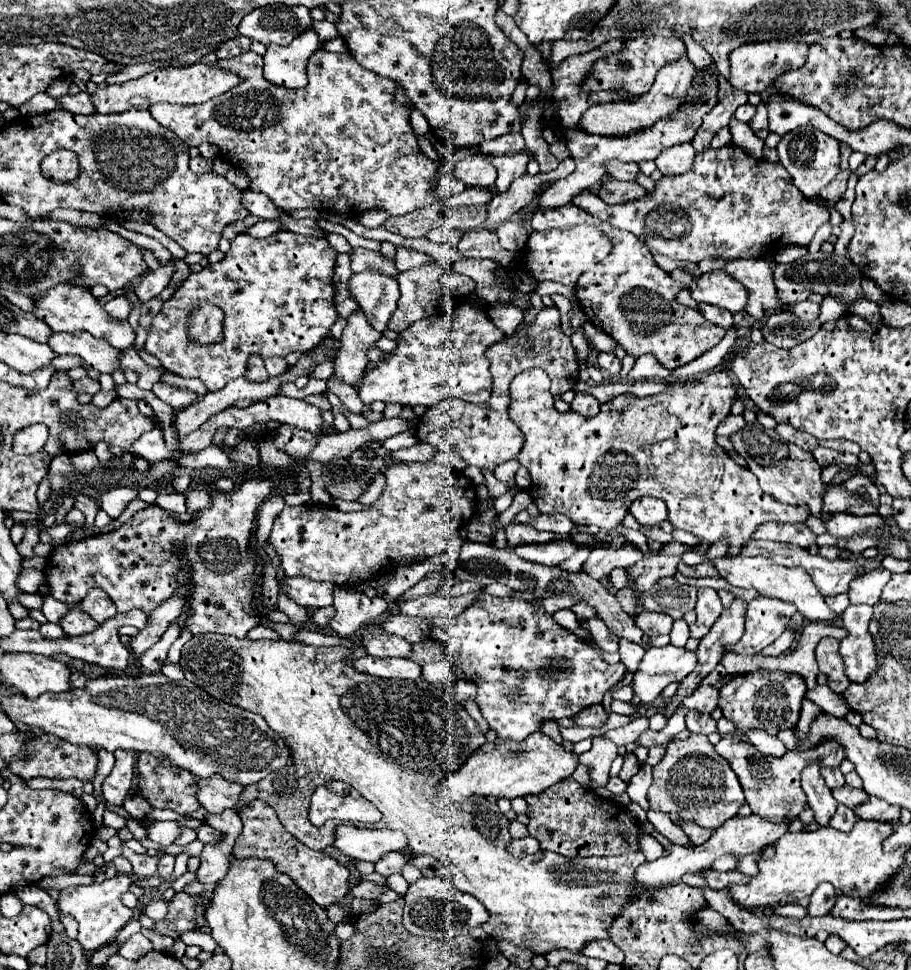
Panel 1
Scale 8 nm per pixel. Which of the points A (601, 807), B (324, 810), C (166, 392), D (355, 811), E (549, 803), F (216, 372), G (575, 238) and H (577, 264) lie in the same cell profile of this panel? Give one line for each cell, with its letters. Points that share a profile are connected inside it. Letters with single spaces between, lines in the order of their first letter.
A E
B D
C
F
G H

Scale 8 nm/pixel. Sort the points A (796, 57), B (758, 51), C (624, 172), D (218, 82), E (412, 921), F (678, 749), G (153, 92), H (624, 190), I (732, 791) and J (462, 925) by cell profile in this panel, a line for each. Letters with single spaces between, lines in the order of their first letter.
A B
C
D G
E J
F I
H

